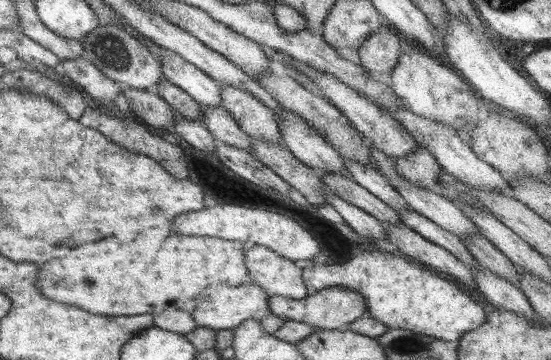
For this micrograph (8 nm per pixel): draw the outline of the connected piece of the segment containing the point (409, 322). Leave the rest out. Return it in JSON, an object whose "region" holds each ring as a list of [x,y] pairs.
{"region":[[[382,249],[379,250],[379,253],[365,251],[365,253],[353,257],[347,263],[339,263],[339,265],[331,265],[331,267],[329,265],[311,265],[311,267],[302,270],[308,295],[335,286],[345,286],[362,295],[364,300],[367,301],[367,311],[377,322],[383,323],[385,327],[405,329],[439,340],[459,340],[463,334],[478,329],[487,322],[487,313],[490,310],[490,308],[479,303],[471,293],[457,282],[453,282],[453,279],[435,272],[405,255],[400,257]]]}

